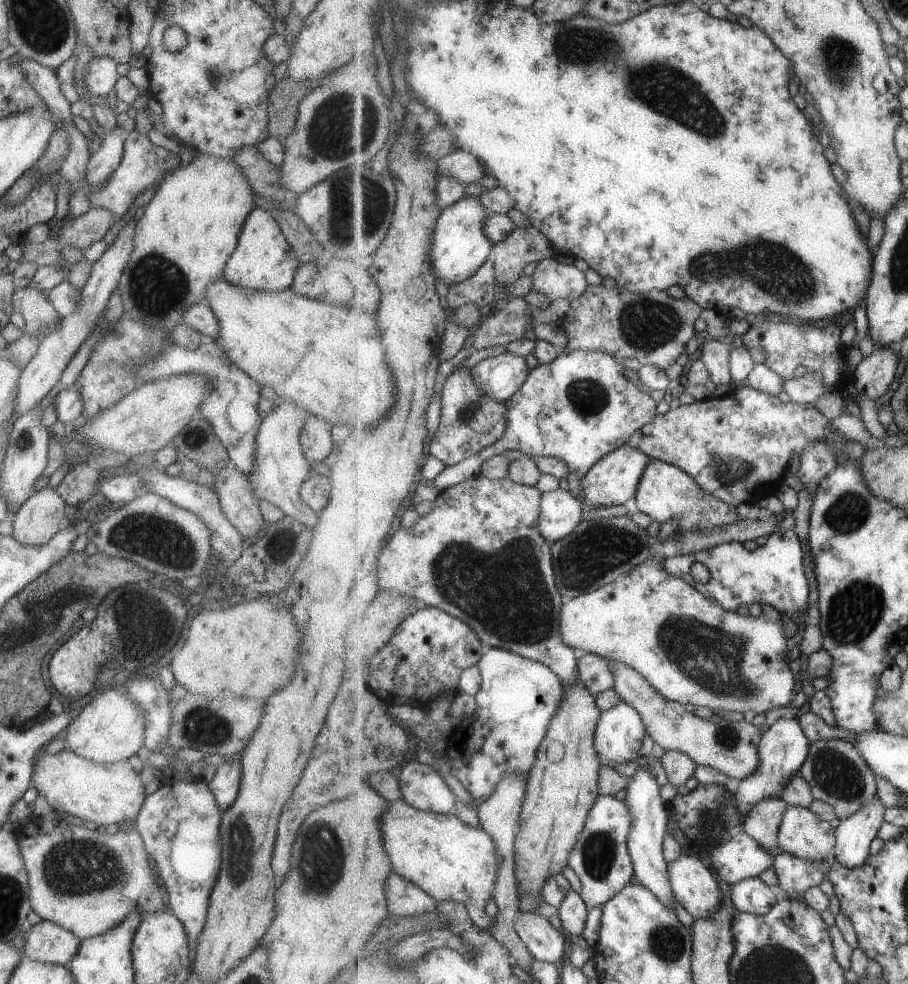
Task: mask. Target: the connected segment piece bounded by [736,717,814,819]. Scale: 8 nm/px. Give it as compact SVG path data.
M787 717L778 720L770 730L764 731L758 744L760 756L762 756L762 766L758 768L758 772L754 776L736 783L738 786L738 808L746 819L762 800L776 798L776 796L784 797L784 790L786 790L788 782L806 765L814 743L804 731L801 718L790 719Z

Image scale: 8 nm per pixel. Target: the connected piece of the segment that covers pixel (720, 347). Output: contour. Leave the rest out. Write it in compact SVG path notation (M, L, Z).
M708 338L702 346L703 355L700 359L708 364L712 372L712 381L716 385L730 384L734 378L730 354L734 350L734 344Z

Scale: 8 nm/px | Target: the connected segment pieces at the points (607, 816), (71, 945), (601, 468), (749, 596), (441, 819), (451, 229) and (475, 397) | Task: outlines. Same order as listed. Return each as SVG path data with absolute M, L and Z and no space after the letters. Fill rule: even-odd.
M601 796L590 812L586 828L582 832L578 845L574 846L574 852L570 856L570 867L577 873L582 882L582 895L590 910L596 907L602 908L614 896L617 896L636 877L635 863L629 848L630 832L634 823L634 814L630 812L626 800L618 800L616 796Z
M42 921L24 932L24 948L28 959L68 966L78 953L81 939L50 921Z
M626 444L623 448L602 458L602 461L588 472L584 480L586 492L580 496L579 500L587 508L625 505L628 500L632 500L634 496L637 497L642 478L646 470L650 468L652 460L650 454L646 454L644 450L635 448L632 444Z
M792 528L776 532L770 536L766 545L754 553L746 551L743 543L732 542L696 554L676 556L667 559L665 564L668 572L686 580L712 600L720 602L726 610L738 610L744 604L751 605L758 602L775 607L780 614L789 615L795 621L800 620L802 616L807 620L806 616L812 607L810 605L812 588L804 560L806 558L802 550L802 540L798 532ZM694 562L704 564L711 572L711 579L707 584L700 584L691 576L690 571Z
M405 799L391 802L380 822L387 854L392 858L395 871L416 882L439 902L454 900L470 906L478 926L483 930L494 930L496 918L486 912L486 906L495 899L500 856L494 838L483 827L474 828L458 816L419 810Z
M469 195L444 210L434 234L434 246L430 254L436 276L446 280L448 286L453 287L470 280L492 257L496 245L486 234L486 220L490 216L490 212L479 198Z
M455 366L443 390L443 415L431 444L431 455L442 460L447 466L454 466L470 456L481 453L498 440L504 438L508 430L508 406L506 402L494 400L482 384L476 380L472 369Z

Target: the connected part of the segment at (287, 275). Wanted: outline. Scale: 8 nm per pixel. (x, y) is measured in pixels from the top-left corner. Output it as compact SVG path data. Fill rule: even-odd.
M257 207L248 214L242 226L237 246L224 268L223 277L230 284L246 290L282 292L292 286L300 265L296 254L282 234L274 213Z

